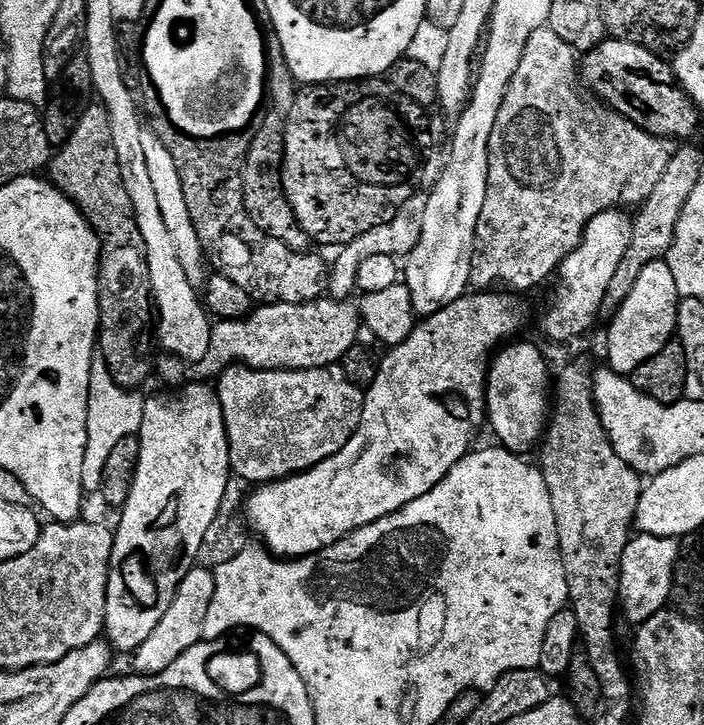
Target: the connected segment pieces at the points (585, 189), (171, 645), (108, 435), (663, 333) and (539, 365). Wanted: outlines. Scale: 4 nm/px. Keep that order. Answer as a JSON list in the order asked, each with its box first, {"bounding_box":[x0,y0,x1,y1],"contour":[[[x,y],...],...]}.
[{"bounding_box":[471,26,670,293],"contour":[[[547,26],[540,28],[530,38],[526,46],[526,54],[518,64],[518,70],[506,92],[502,102],[502,110],[498,112],[498,122],[494,126],[494,134],[490,138],[490,174],[488,175],[488,189],[486,202],[482,206],[482,214],[476,231],[476,258],[472,261],[471,287],[476,290],[511,290],[513,293],[528,292],[536,288],[548,275],[555,273],[563,264],[566,257],[571,254],[584,237],[586,226],[598,214],[617,207],[620,199],[632,188],[633,205],[639,206],[648,199],[648,195],[658,186],[662,174],[666,174],[666,166],[670,155],[665,141],[658,136],[652,136],[645,128],[640,128],[630,122],[622,114],[608,107],[582,79],[581,69],[578,67],[578,53],[571,48],[554,30]]]},{"bounding_box":[130,566,216,676],"contour":[[[197,566],[182,578],[178,586],[178,594],[174,594],[174,602],[170,602],[170,610],[166,610],[162,622],[158,622],[158,627],[154,629],[150,638],[142,642],[135,652],[131,653],[130,660],[137,673],[145,676],[153,676],[166,666],[174,666],[190,646],[201,643],[204,640],[204,631],[206,630],[206,614],[210,610],[210,602],[214,602],[214,592],[216,590],[216,573],[210,567],[203,568]]]},{"bounding_box":[82,359,145,493],"contour":[[[93,359],[92,385],[88,399],[88,449],[86,462],[82,466],[85,493],[99,493],[103,489],[106,462],[110,462],[110,454],[114,454],[114,446],[118,446],[118,442],[122,442],[127,436],[136,436],[139,433],[144,421],[145,401],[145,397],[140,395],[139,391],[117,384],[103,359]]]},{"bounding_box":[607,259,681,374],"contour":[[[667,259],[650,262],[650,266],[642,270],[638,282],[634,282],[630,298],[626,298],[626,302],[620,304],[620,309],[611,317],[607,367],[613,372],[631,374],[642,366],[642,362],[654,358],[654,354],[658,354],[658,350],[673,339],[681,299],[678,282],[674,282],[674,270],[670,270]]]},{"bounding_box":[486,343,550,454],"contour":[[[509,343],[493,355],[488,370],[486,424],[497,436],[499,447],[528,454],[543,441],[550,423],[550,376],[548,360],[532,344]]]}]

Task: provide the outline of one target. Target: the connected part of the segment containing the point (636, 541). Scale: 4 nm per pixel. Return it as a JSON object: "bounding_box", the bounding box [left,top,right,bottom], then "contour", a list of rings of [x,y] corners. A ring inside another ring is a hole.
{"bounding_box":[620,535,682,626],"contour":[[[633,535],[628,541],[620,563],[620,599],[622,616],[633,626],[639,626],[648,621],[654,614],[665,611],[666,605],[672,599],[672,579],[676,566],[682,559],[681,541],[671,540],[661,536]]]}

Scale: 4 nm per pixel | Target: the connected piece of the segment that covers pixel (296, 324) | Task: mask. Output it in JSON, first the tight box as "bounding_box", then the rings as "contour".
{"bounding_box":[158,298,362,386],"contour":[[[321,298],[319,300],[312,301],[311,304],[265,304],[257,307],[249,316],[244,317],[242,320],[220,320],[219,322],[213,323],[212,325],[212,345],[210,350],[206,354],[206,358],[189,363],[187,360],[181,360],[179,356],[171,354],[165,355],[159,361],[158,364],[158,376],[161,376],[165,380],[165,385],[168,386],[180,386],[188,382],[208,382],[213,378],[219,377],[220,373],[225,372],[228,368],[233,366],[247,366],[249,368],[255,368],[257,370],[287,370],[290,368],[331,368],[339,365],[343,361],[344,355],[351,350],[351,348],[357,347],[358,341],[356,340],[362,333],[362,319],[360,309],[355,303],[349,302],[348,300],[338,300],[335,298]]]}

